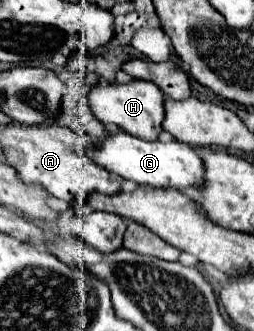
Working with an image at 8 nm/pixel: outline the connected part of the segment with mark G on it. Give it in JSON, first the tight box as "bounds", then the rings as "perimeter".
{"bounds":[93,133,205,189],"perimeter":[[[109,133],[103,143],[99,143],[99,149],[93,153],[93,159],[109,169],[113,175],[119,175],[123,179],[135,181],[139,185],[149,185],[155,189],[191,189],[201,185],[205,179],[205,167],[203,159],[195,153],[191,145],[179,143],[179,141],[143,141],[139,137],[133,137],[129,133]]]}

